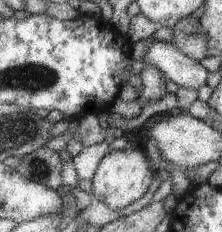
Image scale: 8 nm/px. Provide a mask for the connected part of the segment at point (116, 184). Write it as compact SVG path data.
M143 146L111 151L102 160L94 179L91 181L93 183L91 195L101 202L106 202L112 210L122 210L136 200L140 200L150 190L155 175L156 171L150 168L148 154Z

